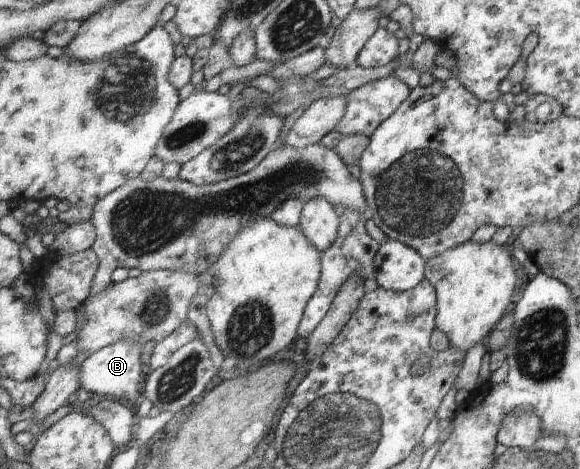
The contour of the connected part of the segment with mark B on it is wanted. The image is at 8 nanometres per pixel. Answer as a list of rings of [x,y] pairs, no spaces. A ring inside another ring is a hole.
[[[120,341],[91,354],[79,368],[81,387],[102,398],[124,398],[129,404],[138,400],[140,384],[147,371],[142,367],[142,345],[135,341]]]

